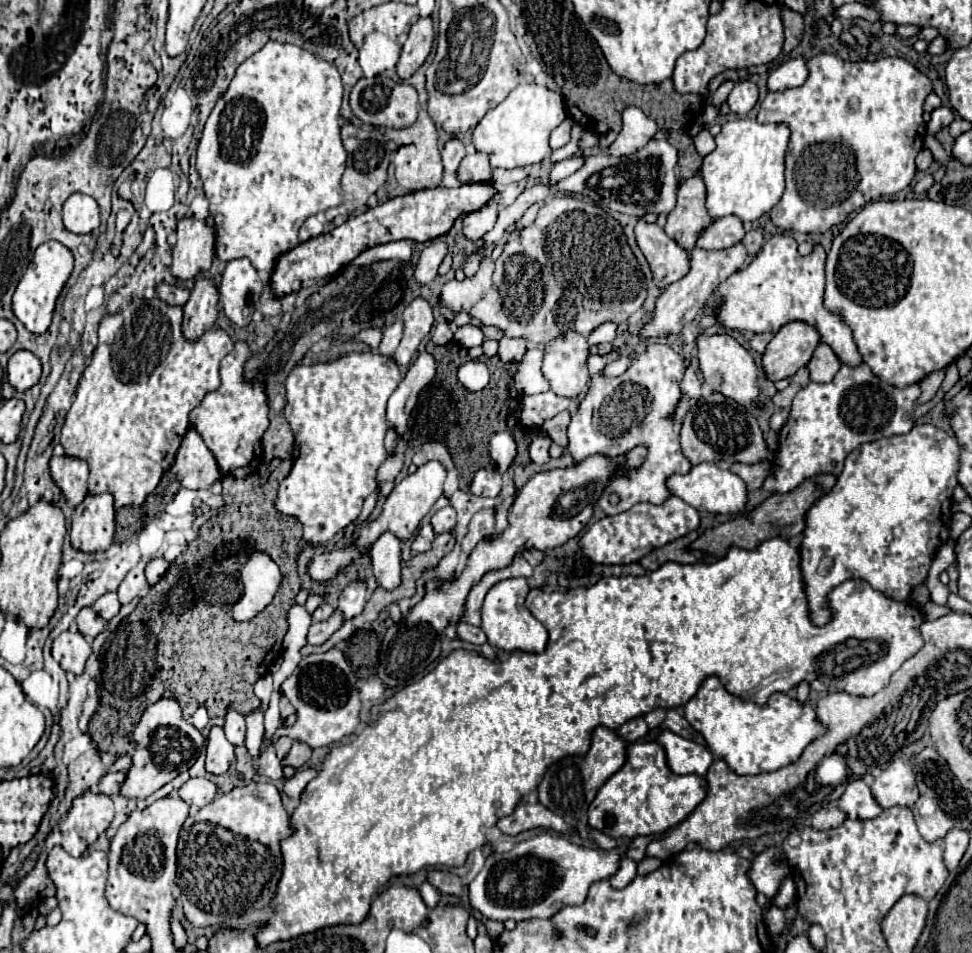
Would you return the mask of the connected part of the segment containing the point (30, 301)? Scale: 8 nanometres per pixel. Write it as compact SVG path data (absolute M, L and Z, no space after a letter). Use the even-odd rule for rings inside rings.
M50 240L50 242L44 242L36 248L34 252L34 258L32 262L28 264L22 280L18 282L16 286L16 292L14 292L14 298L12 298L12 310L14 310L14 316L34 334L42 334L48 330L50 322L52 322L52 312L54 312L54 304L56 304L56 298L62 290L62 286L66 284L70 272L72 272L72 266L74 266L74 258L72 258L72 252L62 246L60 242L56 240Z

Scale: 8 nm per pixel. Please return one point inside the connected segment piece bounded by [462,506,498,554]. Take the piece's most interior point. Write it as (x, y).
(482, 524)

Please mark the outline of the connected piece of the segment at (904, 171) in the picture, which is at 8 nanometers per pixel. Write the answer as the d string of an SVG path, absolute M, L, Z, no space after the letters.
M816 54L810 60L806 60L808 66L808 78L802 86L798 88L790 88L790 90L778 90L778 92L768 92L764 102L760 104L760 112L758 112L758 122L782 122L792 130L790 136L790 144L788 144L788 152L786 152L786 190L782 200L770 210L770 218L772 222L786 230L786 232L806 232L806 234L820 234L830 230L832 226L840 226L842 222L846 222L846 218L864 208L868 202L872 200L880 200L882 196L894 196L896 192L908 188L908 184L912 182L914 174L916 174L916 154L922 150L924 146L924 136L926 136L926 122L922 118L922 106L926 96L932 92L932 82L920 72L916 70L912 64L908 64L902 58L882 58L882 60L874 60L874 62L844 62L834 54Z

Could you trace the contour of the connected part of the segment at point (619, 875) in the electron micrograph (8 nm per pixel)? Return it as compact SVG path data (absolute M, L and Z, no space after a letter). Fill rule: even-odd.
M624 858L620 864L620 870L610 878L612 888L624 888L628 882L632 882L636 876L636 862L632 858Z

